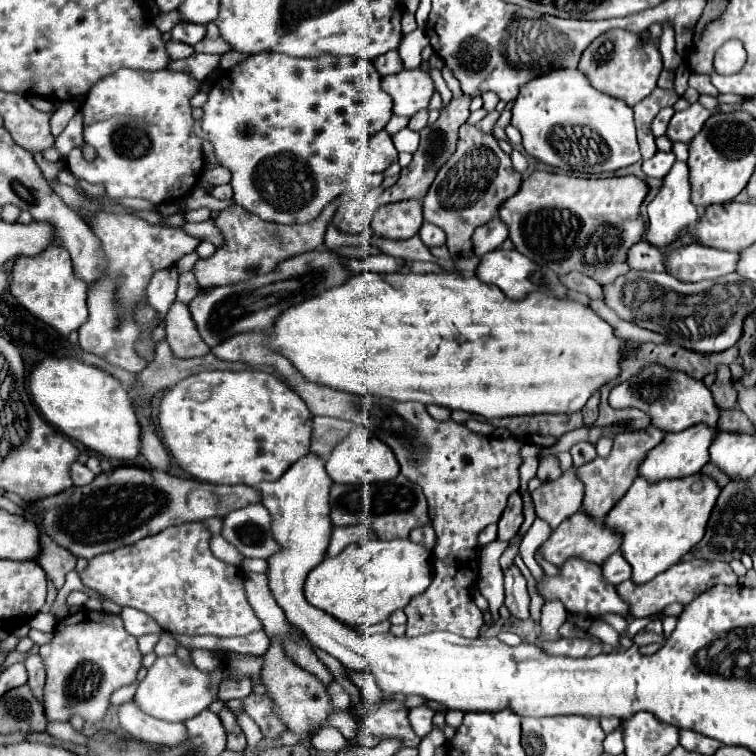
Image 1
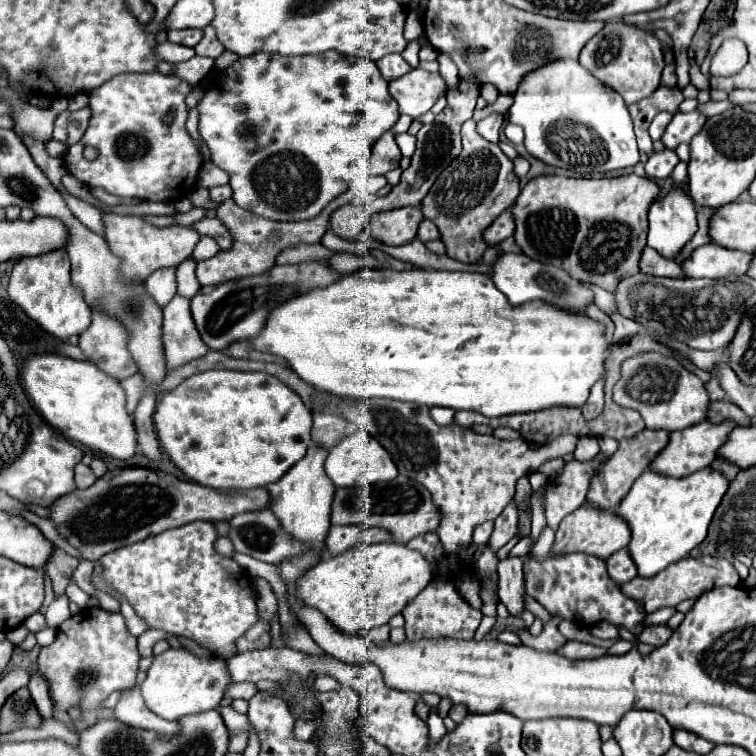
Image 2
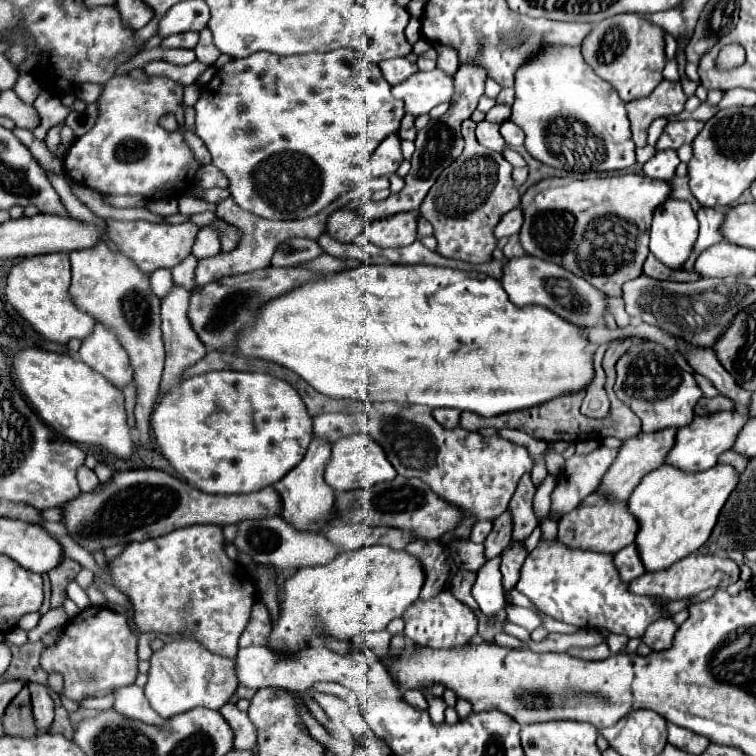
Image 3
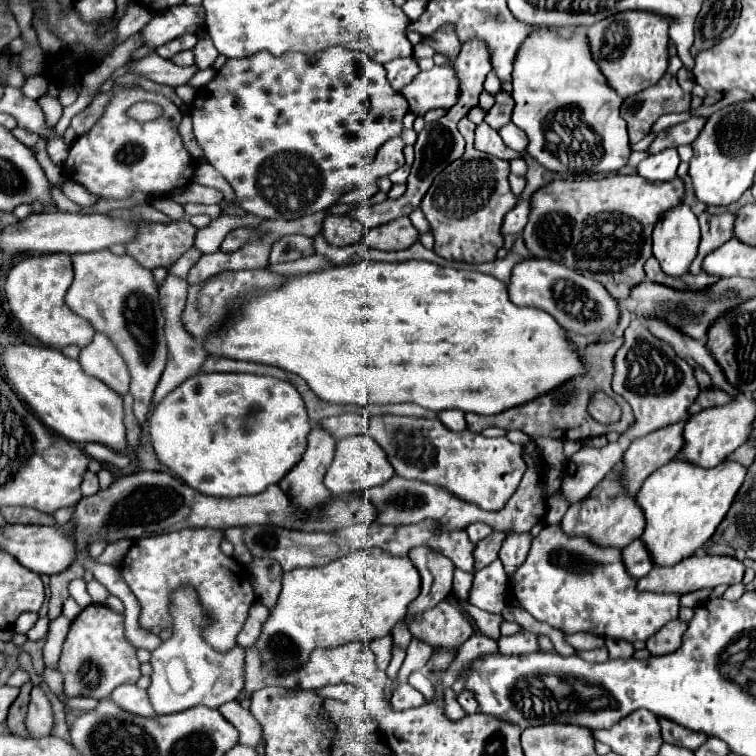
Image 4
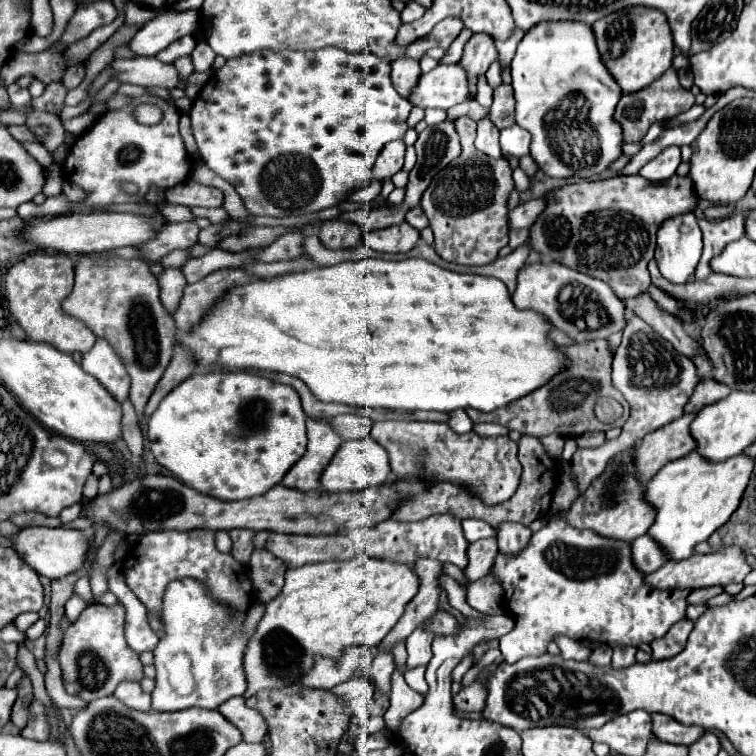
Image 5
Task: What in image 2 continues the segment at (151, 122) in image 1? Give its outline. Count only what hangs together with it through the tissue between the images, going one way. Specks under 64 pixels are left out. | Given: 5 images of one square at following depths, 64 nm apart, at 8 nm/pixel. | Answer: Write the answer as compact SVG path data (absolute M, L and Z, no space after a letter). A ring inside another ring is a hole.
M156 72L148 74L118 74L116 78L110 78L100 88L92 90L90 94L90 126L80 142L72 144L64 156L66 170L78 178L82 184L92 188L104 188L106 192L114 196L132 196L140 200L152 200L152 202L164 202L164 200L176 200L182 198L182 194L188 194L196 186L198 170L202 166L200 152L196 148L196 140L190 138L186 132L186 96L192 90L192 86L176 76L162 76ZM168 112L174 112L174 122L170 126L164 124L164 116ZM92 146L98 150L98 156L94 160L84 158L84 148Z

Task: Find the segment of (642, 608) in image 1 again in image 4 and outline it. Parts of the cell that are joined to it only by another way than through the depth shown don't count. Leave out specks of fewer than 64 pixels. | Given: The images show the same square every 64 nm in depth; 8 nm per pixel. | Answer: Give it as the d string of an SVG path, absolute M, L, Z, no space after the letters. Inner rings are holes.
M702 554L702 556L690 556L684 558L682 562L674 564L674 566L656 566L648 576L638 580L638 590L650 590L650 592L694 592L694 590L702 590L702 588L714 588L720 584L738 584L744 578L744 564L742 560L734 558L734 556L710 556L710 554Z

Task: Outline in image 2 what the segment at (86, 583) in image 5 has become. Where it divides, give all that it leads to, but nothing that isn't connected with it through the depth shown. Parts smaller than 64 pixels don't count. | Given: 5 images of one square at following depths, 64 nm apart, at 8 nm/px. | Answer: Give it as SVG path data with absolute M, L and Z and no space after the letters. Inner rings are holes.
M68 584L68 588L66 588L66 596L70 598L70 602L78 604L82 610L88 606L88 600L90 600L90 596L88 596L86 592L82 592L76 584Z

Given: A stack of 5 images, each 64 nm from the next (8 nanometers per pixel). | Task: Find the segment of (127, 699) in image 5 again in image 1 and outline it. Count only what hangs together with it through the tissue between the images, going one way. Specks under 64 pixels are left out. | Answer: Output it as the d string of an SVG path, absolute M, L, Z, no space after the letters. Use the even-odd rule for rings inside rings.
M134 700L122 704L118 708L118 718L120 718L120 726L140 738L140 740L146 740L146 742L152 742L152 744L160 744L160 746L178 746L182 744L188 734L186 734L186 728L180 724L180 722L164 722L164 720L158 720L158 718L152 718L148 714L144 714Z

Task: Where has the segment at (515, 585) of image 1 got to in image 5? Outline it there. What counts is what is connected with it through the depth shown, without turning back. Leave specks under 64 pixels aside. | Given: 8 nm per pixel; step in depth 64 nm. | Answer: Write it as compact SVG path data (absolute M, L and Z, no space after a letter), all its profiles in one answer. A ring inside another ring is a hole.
M504 522L498 530L498 548L504 554L518 554L530 540L532 532L528 526L520 526L518 522Z

